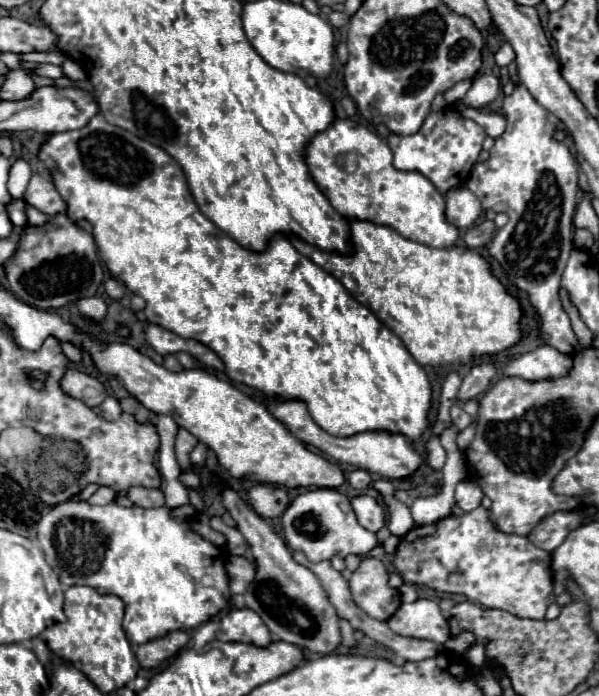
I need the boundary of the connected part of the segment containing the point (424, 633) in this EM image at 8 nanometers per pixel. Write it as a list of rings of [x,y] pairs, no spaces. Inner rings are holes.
[[[416,599],[414,603],[402,603],[388,619],[388,627],[404,637],[428,639],[444,645],[450,639],[448,621],[440,607],[432,599]]]

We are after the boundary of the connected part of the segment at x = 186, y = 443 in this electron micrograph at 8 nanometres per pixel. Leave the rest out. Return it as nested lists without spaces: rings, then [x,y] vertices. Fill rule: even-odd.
[[[178,429],[178,435],[176,435],[176,459],[178,459],[178,465],[180,465],[181,472],[187,472],[190,467],[190,451],[194,449],[194,445],[198,443],[196,437],[192,437],[190,431],[186,429]]]

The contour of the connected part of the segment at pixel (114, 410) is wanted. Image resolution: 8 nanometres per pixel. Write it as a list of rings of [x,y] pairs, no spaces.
[[[106,397],[104,403],[98,407],[98,413],[100,413],[100,417],[104,417],[106,421],[116,421],[116,417],[120,417],[122,409],[120,409],[120,403],[118,403],[114,397]]]

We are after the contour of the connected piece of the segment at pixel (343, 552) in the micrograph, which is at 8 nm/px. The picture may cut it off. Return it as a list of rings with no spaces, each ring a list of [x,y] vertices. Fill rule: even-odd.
[[[315,488],[306,491],[306,493],[300,493],[288,505],[288,509],[284,511],[282,527],[284,527],[284,537],[286,537],[288,547],[292,551],[304,553],[314,563],[316,561],[324,561],[324,559],[332,559],[334,555],[342,557],[342,559],[348,557],[348,555],[366,555],[366,553],[370,553],[378,545],[376,535],[370,533],[368,529],[364,529],[358,523],[348,497],[338,493],[337,489]],[[310,515],[318,523],[318,527],[320,527],[320,537],[316,537],[316,539],[310,539],[310,535],[306,535],[306,533],[302,533],[298,529],[298,521],[304,521]]]

